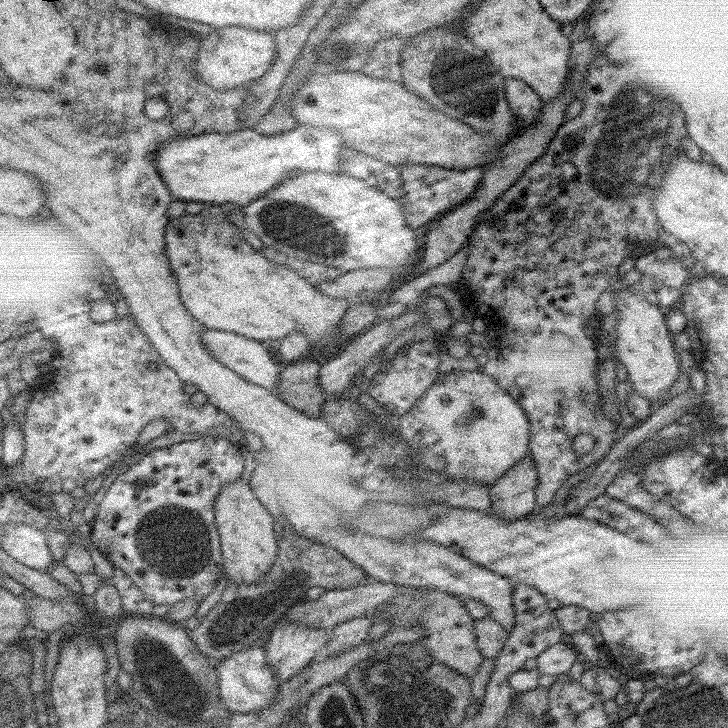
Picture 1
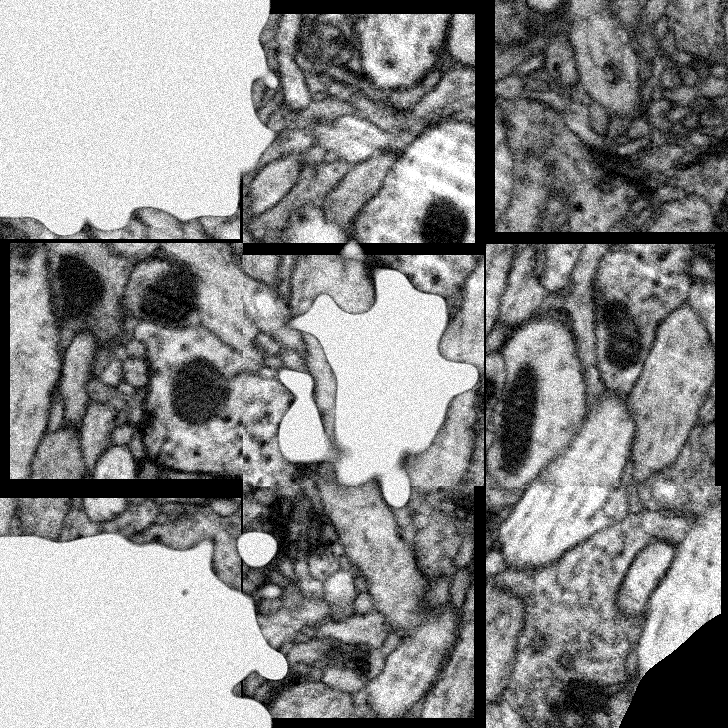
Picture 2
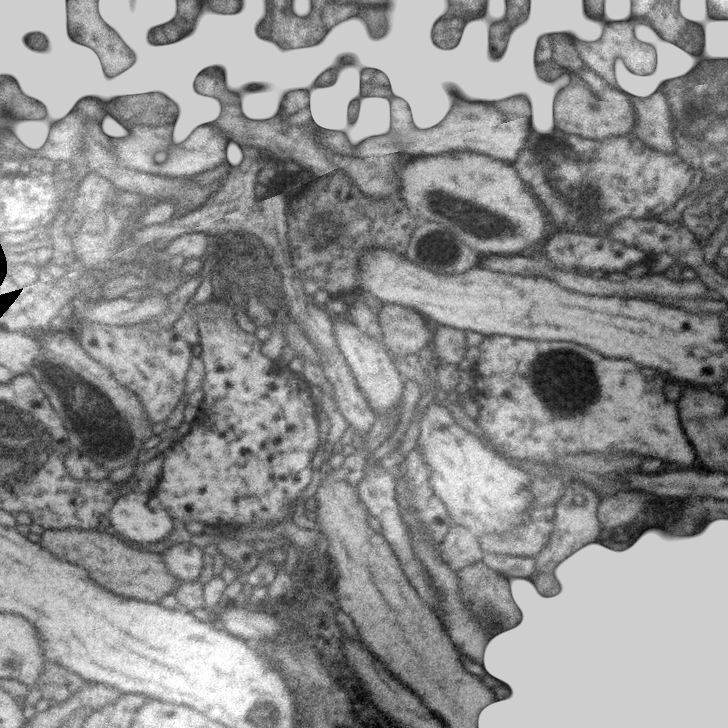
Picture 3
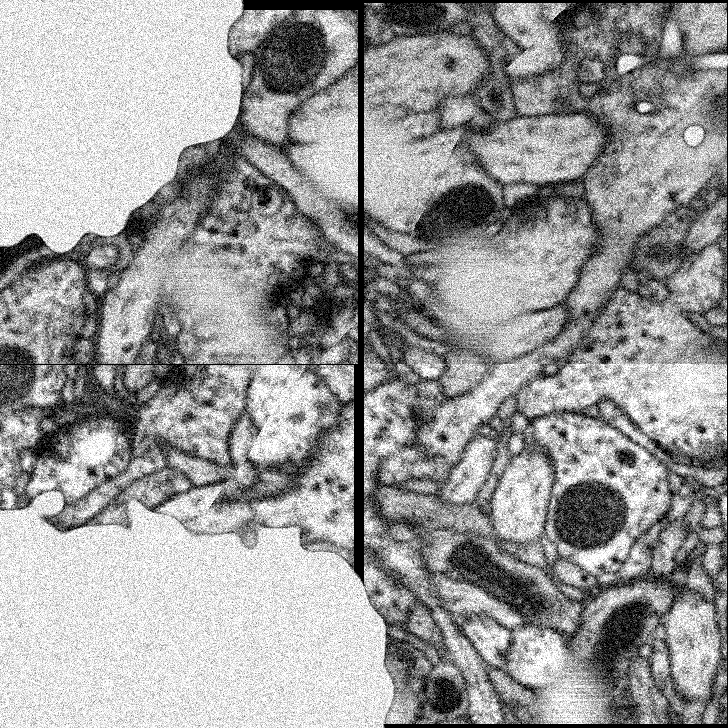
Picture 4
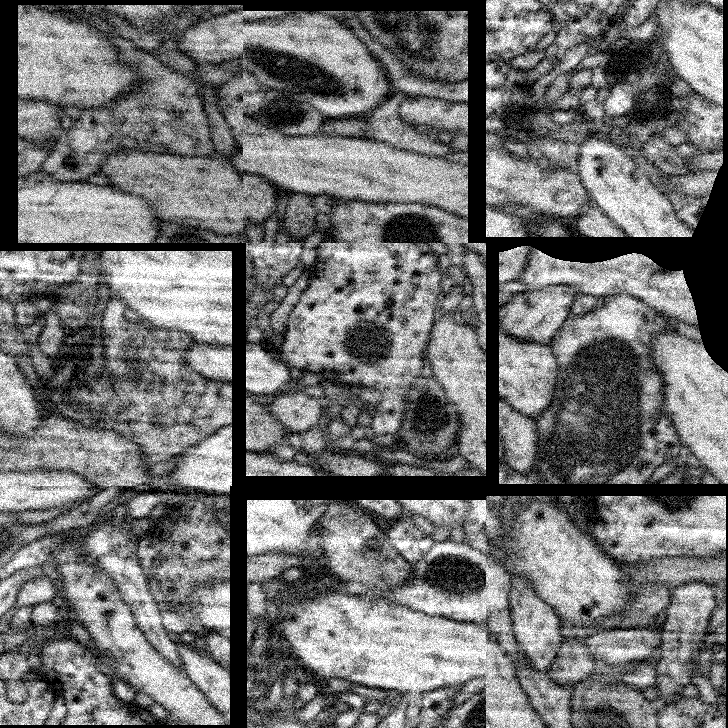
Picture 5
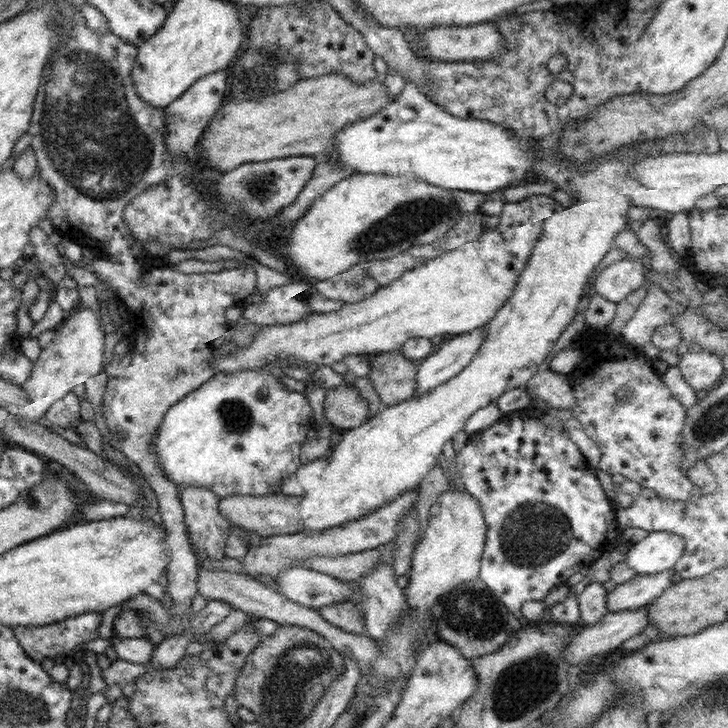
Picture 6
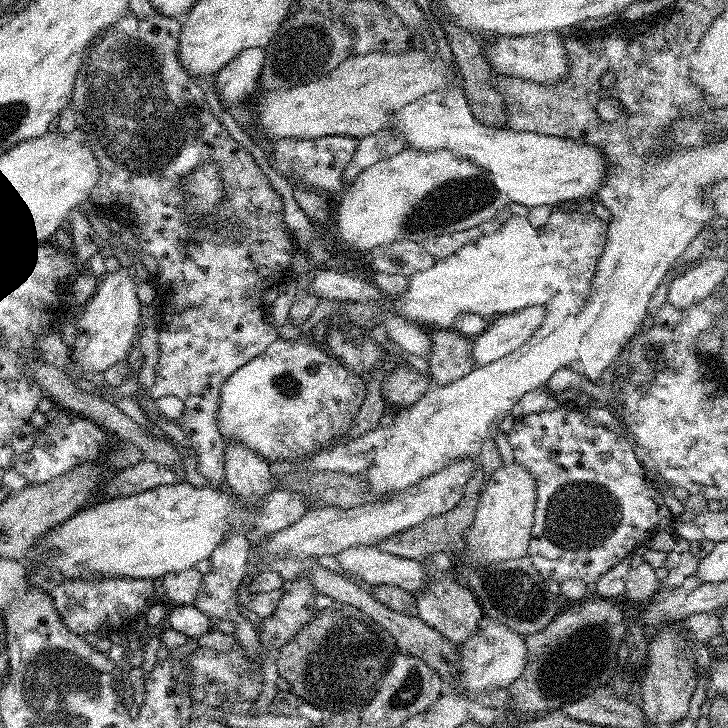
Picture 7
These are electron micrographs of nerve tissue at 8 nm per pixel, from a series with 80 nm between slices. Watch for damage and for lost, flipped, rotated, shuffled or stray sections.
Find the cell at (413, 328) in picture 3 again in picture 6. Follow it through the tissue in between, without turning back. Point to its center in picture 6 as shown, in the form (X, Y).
(393, 377)

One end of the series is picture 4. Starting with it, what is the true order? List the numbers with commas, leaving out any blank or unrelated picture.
4, 1, 7, 6, 2, 5, 3

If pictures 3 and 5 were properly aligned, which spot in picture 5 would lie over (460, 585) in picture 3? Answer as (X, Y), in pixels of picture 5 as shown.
(577, 692)

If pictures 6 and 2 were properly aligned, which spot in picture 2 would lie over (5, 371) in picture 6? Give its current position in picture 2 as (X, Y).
(637, 19)

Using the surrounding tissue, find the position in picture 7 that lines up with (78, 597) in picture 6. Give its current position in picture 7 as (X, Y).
(124, 565)

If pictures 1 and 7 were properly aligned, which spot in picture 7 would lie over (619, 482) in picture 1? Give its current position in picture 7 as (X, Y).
(137, 445)

